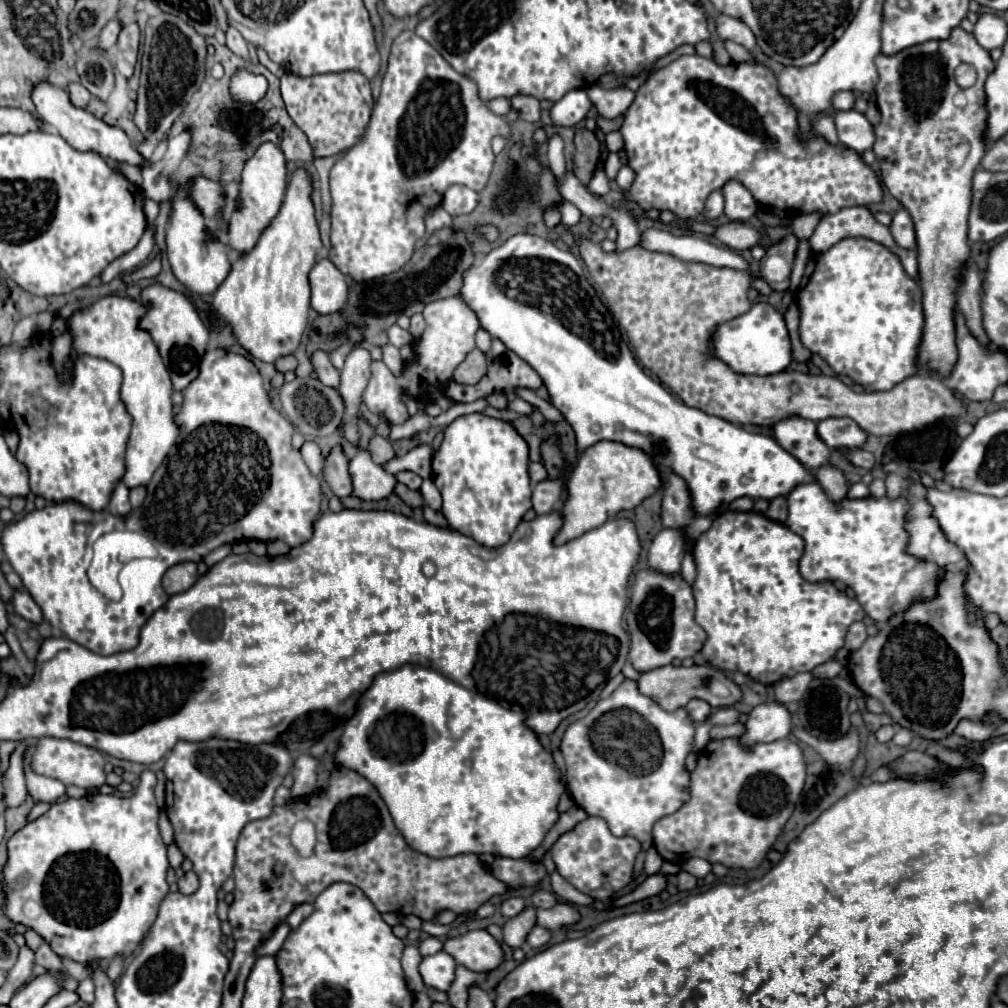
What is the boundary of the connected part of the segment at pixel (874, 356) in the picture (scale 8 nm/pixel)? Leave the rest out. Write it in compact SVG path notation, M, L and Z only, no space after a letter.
M844 238L840 240L836 246L832 246L830 250L826 250L824 254L816 254L808 260L806 264L806 272L802 278L802 284L796 292L796 304L800 310L800 340L802 344L816 352L836 374L840 376L848 376L850 380L858 382L860 386L864 386L866 392L880 392L880 390L890 390L892 386L896 386L898 382L902 382L904 378L910 378L918 372L918 364L916 364L916 356L918 356L918 344L922 338L922 328L924 328L924 312L922 312L922 290L918 286L918 282L914 278L910 278L906 274L906 270L900 266L900 258L896 258L896 254L892 254L892 250L888 250L886 246L868 240L868 238Z

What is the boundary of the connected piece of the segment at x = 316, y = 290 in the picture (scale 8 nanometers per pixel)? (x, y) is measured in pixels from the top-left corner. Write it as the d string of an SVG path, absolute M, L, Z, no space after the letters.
M318 260L308 274L312 288L312 308L318 314L338 312L348 296L348 284L344 274L328 260Z

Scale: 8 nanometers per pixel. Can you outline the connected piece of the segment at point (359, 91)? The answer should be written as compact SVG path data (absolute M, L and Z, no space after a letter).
M286 72L282 78L282 98L290 118L308 136L314 156L334 156L358 144L366 132L372 116L372 90L368 78L360 72L340 72L340 74L320 74L302 78Z

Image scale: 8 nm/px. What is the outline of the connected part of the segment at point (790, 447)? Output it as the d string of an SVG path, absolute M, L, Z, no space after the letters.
M786 418L774 426L776 442L796 456L808 470L818 470L830 464L832 448L818 438L816 422L804 418Z

